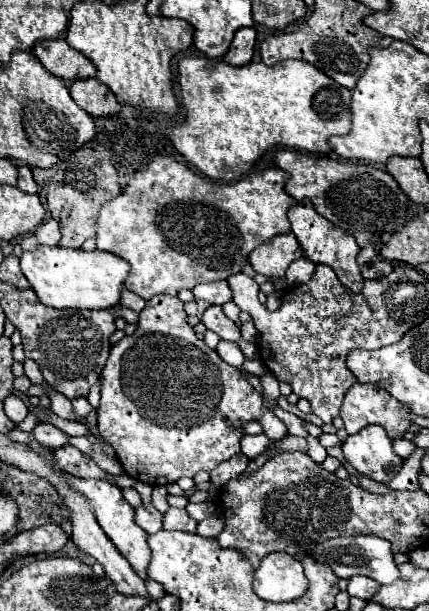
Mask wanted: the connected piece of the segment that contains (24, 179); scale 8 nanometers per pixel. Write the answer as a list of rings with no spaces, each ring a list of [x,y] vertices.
[[[26,165],[18,167],[18,187],[26,193],[36,193],[36,183],[32,179],[32,171]]]

